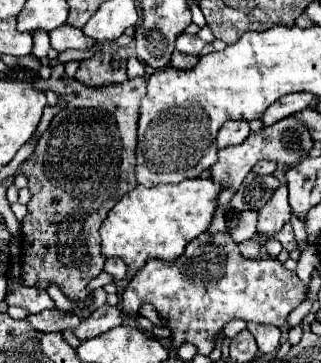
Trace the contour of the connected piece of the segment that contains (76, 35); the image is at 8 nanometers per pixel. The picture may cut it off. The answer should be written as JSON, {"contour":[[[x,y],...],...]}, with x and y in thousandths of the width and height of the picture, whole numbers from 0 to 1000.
{"contour":[[[199,66],[174,83],[156,88],[156,121],[162,132],[174,132],[181,143],[199,143],[212,132],[237,132],[237,138],[280,138],[299,110],[274,105],[249,77],[231,77],[218,66]]]}

